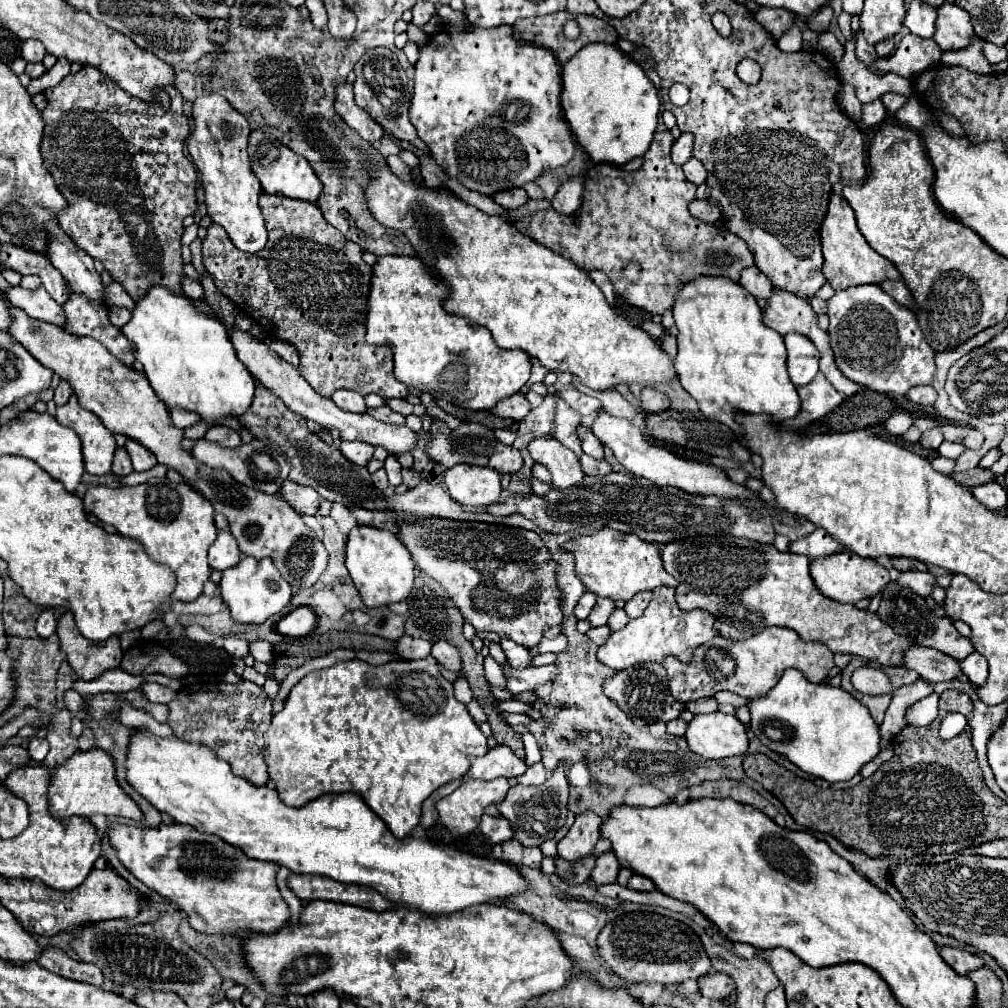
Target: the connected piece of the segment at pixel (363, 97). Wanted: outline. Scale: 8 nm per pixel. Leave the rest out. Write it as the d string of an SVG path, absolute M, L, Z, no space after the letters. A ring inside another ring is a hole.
M372 48L368 50L354 66L354 100L360 108L364 108L372 120L376 120L388 134L396 136L398 140L412 142L416 148L426 152L430 156L430 150L418 140L418 134L414 132L414 126L408 120L408 106L410 106L410 92L408 92L408 78L404 68L400 66L396 54L388 48Z

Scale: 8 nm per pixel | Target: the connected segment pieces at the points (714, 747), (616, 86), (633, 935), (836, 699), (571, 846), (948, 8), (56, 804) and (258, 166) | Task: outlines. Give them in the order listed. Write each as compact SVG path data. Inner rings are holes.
M722 712L694 716L684 738L688 746L706 760L740 756L748 750L744 724L736 716Z
M588 44L572 60L568 60L562 66L560 106L564 110L564 118L570 124L570 130L574 132L578 144L588 152L588 156L594 162L622 166L628 160L646 154L658 124L656 118L658 118L660 100L658 100L658 90L646 78L644 70L638 64L634 64L618 46Z
M626 912L612 918L596 942L602 960L628 982L658 982L666 986L688 978L696 980L710 972L710 958L692 928L654 912Z
M788 668L778 680L778 684L772 690L768 690L766 696L750 700L748 710L750 710L750 730L764 746L768 746L778 754L784 754L802 772L818 776L822 780L828 782L850 780L860 772L860 768L866 762L870 762L878 754L880 734L870 712L866 712L866 708L862 708L862 704L842 688L834 688L828 684L812 684L796 668Z
M584 812L576 816L576 822L568 830L568 834L558 842L558 856L568 862L576 862L588 854L592 854L598 838L600 838L602 818L594 812Z
M944 2L938 8L936 34L934 42L940 50L962 50L972 42L974 28L970 22L970 14L952 2Z
M100 748L76 752L54 768L48 788L48 810L56 818L68 818L68 816L90 818L92 814L104 814L110 818L122 816L122 818L142 820L140 808L124 794L124 790L116 782L112 758Z
M254 130L248 140L248 156L250 156L252 172L260 180L262 190L266 194L278 194L278 196L306 200L306 202L318 200L316 196L318 196L318 192L322 192L320 180L314 176L312 168L306 164L306 160L302 160L302 156L298 156L296 152L290 152L290 148L286 148L278 140L270 138L268 134L264 134L260 130Z

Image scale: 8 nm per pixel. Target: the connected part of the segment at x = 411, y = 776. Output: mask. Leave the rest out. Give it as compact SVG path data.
M428 656L424 660L404 660L404 662L388 662L382 666L372 666L368 662L362 660L348 660L348 662L338 662L330 668L324 670L314 670L308 676L304 676L288 694L286 706L282 712L274 714L270 728L264 732L264 740L266 740L266 748L264 748L264 760L268 764L268 774L270 780L276 786L276 792L280 796L280 800L286 806L294 806L294 808L302 808L304 804L316 800L322 794L342 794L342 792L356 792L364 798L364 802L386 822L388 830L396 836L396 838L406 838L412 828L416 828L420 824L420 816L422 816L422 802L440 786L462 778L468 768L470 768L470 756L484 756L488 752L486 746L486 736L480 732L478 724L472 720L472 716L468 714L468 708L458 702L454 698L454 688L452 684L438 672L438 662Z

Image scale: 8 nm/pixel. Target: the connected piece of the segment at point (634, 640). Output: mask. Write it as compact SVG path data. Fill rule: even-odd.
M658 586L654 588L654 596L646 612L636 620L628 620L622 630L610 632L608 642L598 648L596 656L602 664L610 666L612 670L624 670L646 660L662 662L664 656L676 656L682 662L690 662L694 648L712 640L714 636L718 636L718 632L714 630L712 616L702 610L682 612L674 600L674 588Z

